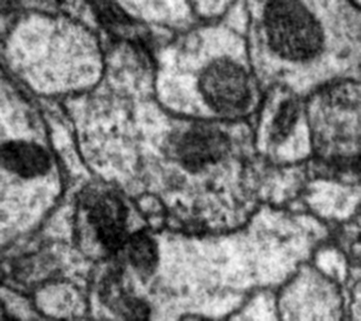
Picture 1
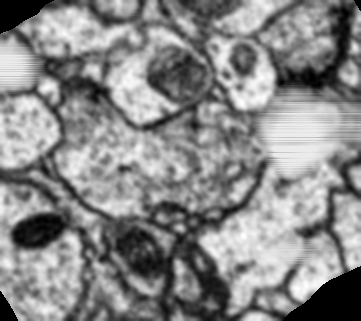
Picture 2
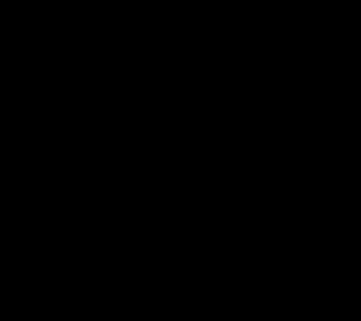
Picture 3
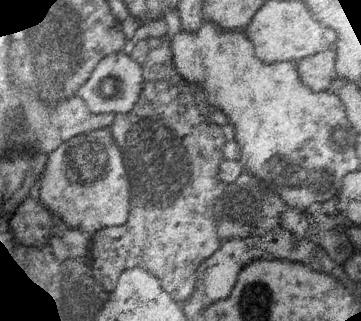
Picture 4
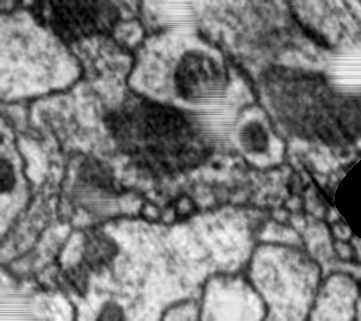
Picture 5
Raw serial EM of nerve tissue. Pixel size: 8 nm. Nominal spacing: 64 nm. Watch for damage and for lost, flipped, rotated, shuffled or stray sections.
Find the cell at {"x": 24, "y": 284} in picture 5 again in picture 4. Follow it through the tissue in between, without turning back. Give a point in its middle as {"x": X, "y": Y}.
{"x": 358, "y": 235}

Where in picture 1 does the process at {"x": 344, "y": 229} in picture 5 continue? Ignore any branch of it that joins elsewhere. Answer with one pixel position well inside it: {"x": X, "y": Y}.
{"x": 360, "y": 253}

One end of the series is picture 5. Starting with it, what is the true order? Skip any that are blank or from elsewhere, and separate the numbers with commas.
5, 4, 1, 2

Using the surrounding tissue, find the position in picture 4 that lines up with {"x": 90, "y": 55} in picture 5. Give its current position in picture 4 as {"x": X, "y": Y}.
{"x": 110, "y": 271}

